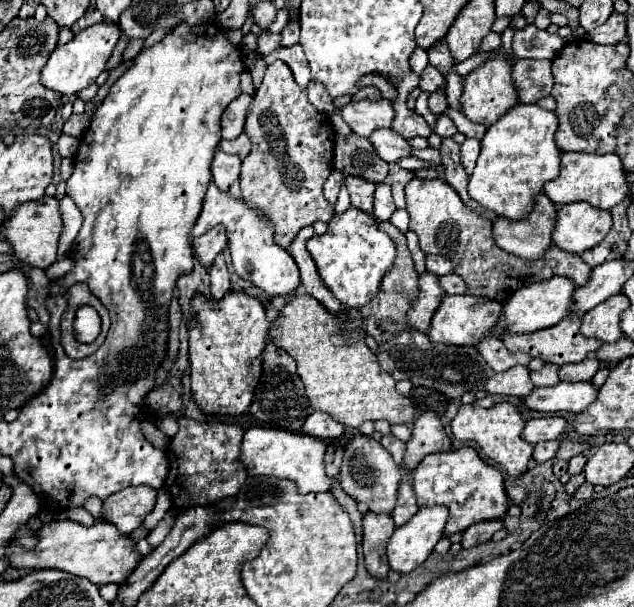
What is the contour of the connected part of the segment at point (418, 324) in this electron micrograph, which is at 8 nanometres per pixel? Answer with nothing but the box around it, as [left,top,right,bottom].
[408,274,444,332]

